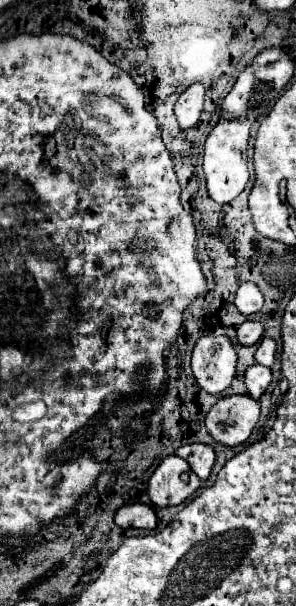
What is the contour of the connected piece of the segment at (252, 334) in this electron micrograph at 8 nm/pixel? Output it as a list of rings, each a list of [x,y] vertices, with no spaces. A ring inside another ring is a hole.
[[[247,320],[243,322],[239,328],[237,328],[237,340],[243,344],[243,346],[253,346],[257,344],[261,338],[263,338],[263,324],[257,322],[257,320]]]

